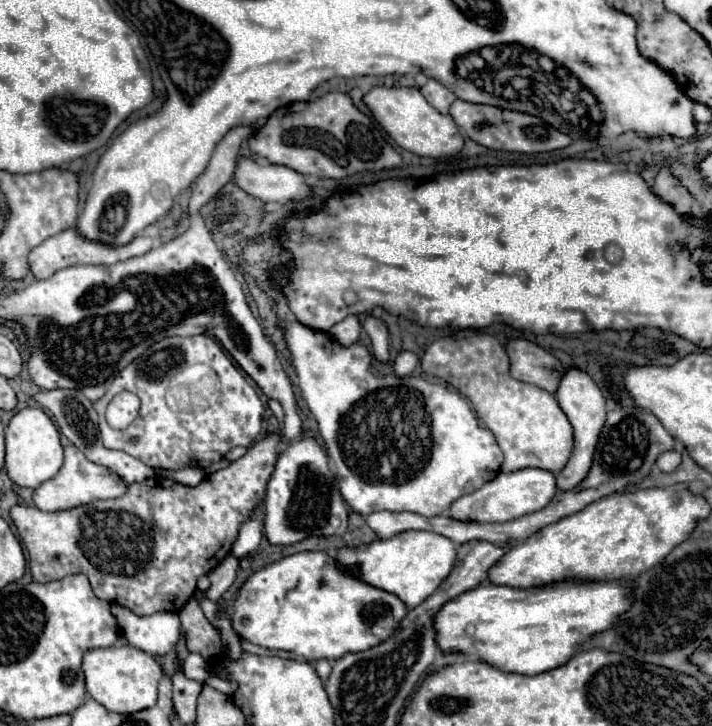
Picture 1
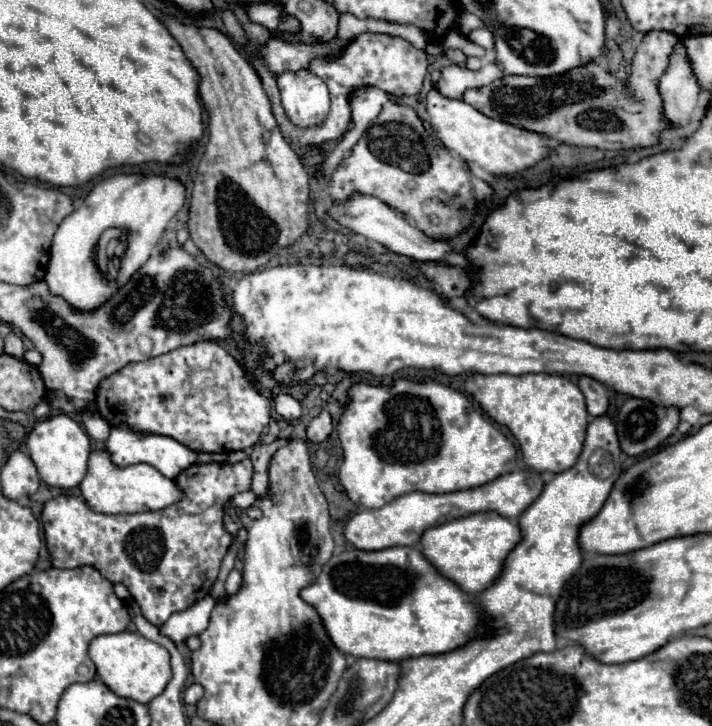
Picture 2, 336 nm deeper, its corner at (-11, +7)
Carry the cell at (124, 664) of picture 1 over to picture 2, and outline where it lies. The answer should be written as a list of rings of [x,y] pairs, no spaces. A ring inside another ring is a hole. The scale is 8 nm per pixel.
[[[118,632],[108,636],[96,636],[90,642],[90,660],[96,664],[98,678],[118,696],[148,704],[156,698],[172,678],[170,654],[156,642],[146,640],[138,632]]]

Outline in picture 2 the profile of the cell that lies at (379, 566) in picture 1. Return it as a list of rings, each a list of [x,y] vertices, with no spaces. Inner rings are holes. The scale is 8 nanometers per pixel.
[[[480,512],[424,530],[420,546],[426,560],[444,578],[452,580],[466,594],[478,594],[498,578],[504,558],[516,546],[518,540],[520,528],[516,522],[502,518],[496,512]]]

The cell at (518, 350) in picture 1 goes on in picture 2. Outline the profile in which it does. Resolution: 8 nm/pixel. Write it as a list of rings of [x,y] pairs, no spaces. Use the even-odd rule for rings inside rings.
[[[578,376],[578,388],[586,398],[586,408],[592,416],[602,416],[608,410],[608,390],[602,382],[590,376]]]

